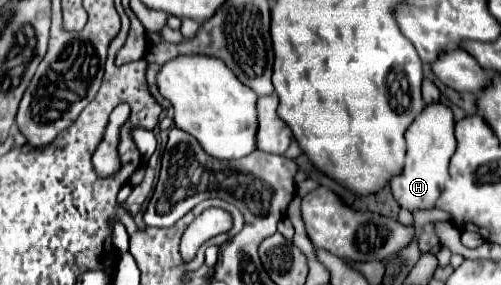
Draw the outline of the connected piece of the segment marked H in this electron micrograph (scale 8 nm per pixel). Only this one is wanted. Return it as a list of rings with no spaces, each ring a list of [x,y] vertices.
[[[444,104],[426,106],[424,114],[416,118],[416,124],[408,128],[406,142],[408,142],[408,152],[404,160],[404,170],[390,182],[394,200],[398,202],[400,208],[406,208],[408,212],[432,210],[444,190],[444,182],[448,178],[448,162],[456,150],[454,120],[450,108],[446,108]]]

